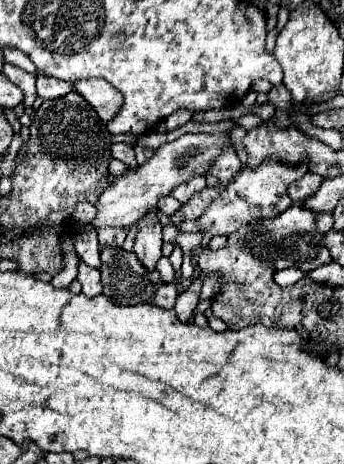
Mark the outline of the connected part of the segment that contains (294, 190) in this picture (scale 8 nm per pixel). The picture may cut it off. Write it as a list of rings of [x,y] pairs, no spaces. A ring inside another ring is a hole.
[[[307,173],[303,175],[299,181],[295,181],[291,187],[289,187],[289,197],[295,201],[295,203],[303,203],[303,199],[311,197],[317,193],[319,185],[321,185],[323,177],[317,175],[317,173]]]

